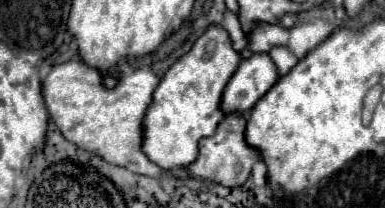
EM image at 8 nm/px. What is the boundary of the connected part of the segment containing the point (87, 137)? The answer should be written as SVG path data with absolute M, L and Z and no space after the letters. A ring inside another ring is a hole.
M67 61L51 67L47 77L43 79L41 93L45 97L45 105L53 123L59 127L63 137L75 147L91 151L93 155L101 157L111 165L127 167L129 171L149 177L161 177L167 173L153 165L141 153L141 123L145 109L153 99L151 95L157 83L157 75L145 69L137 69L133 73L119 73L117 87L105 89L99 71L87 67L83 61Z

